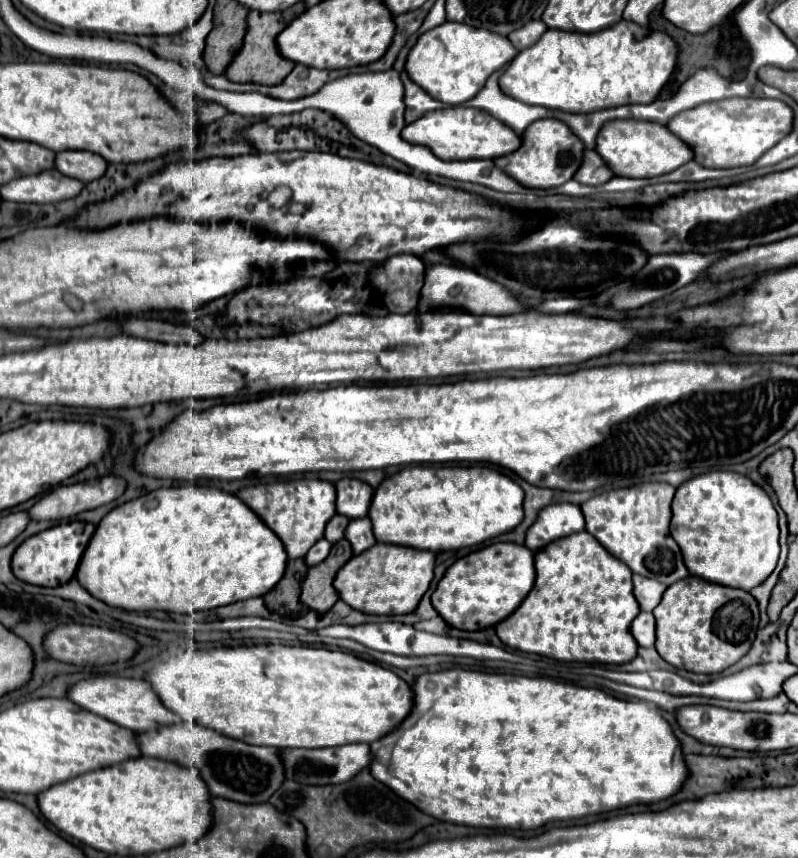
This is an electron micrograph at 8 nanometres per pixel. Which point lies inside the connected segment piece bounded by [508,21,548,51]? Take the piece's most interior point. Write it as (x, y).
(528, 35)

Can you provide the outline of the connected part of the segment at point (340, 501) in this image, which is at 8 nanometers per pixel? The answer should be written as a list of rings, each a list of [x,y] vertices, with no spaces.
[[[344,477],[336,483],[336,511],[350,519],[368,515],[372,497],[374,489],[360,479]]]

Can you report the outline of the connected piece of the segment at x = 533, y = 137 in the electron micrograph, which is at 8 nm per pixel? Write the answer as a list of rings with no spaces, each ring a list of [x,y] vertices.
[[[540,119],[526,127],[526,131],[522,133],[522,145],[514,153],[508,153],[508,157],[494,159],[494,165],[514,177],[524,187],[550,189],[560,187],[572,179],[572,175],[582,163],[582,151],[584,145],[580,145],[578,137],[574,137],[562,121]]]

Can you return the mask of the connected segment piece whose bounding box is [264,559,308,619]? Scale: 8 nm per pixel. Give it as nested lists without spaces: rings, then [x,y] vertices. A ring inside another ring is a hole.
[[[294,559],[288,561],[288,569],[282,577],[282,581],[264,595],[266,607],[282,617],[302,617],[304,613],[308,613],[308,607],[298,601],[300,599],[300,585],[304,581],[308,573],[308,565],[304,563],[304,559]]]

